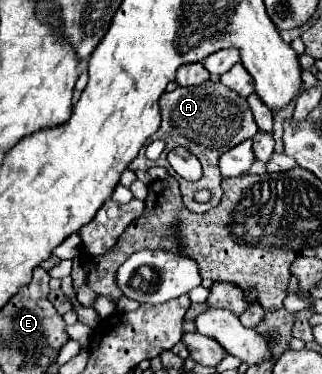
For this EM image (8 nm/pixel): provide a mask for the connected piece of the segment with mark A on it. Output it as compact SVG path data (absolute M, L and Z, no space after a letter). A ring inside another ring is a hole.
M203 83L199 87L177 87L175 91L171 93L163 93L161 99L159 99L159 109L161 109L161 127L159 131L149 137L147 145L155 139L163 139L167 143L163 155L153 163L145 157L145 151L139 153L131 163L129 163L129 169L131 171L137 171L137 169L143 169L147 171L149 167L153 165L159 165L159 167L165 167L169 171L169 175L177 179L179 183L179 189L181 189L181 199L183 199L183 205L193 211L193 213L205 213L213 207L219 205L221 197L223 197L223 189L221 189L221 181L223 181L223 175L219 171L219 157L223 153L227 153L231 147L235 147L237 143L243 143L245 139L251 139L255 133L257 133L257 125L253 121L253 115L251 115L251 109L247 105L245 99L241 99L241 95L237 95L235 91L229 91L223 83ZM173 147L185 147L189 149L193 155L199 157L201 165L203 165L203 177L197 181L197 183L189 183L185 179L179 179L179 175L175 171L171 171L169 163L167 163L167 153L173 149ZM199 189L209 189L213 193L213 199L209 203L197 203L193 199L193 193L199 191Z

